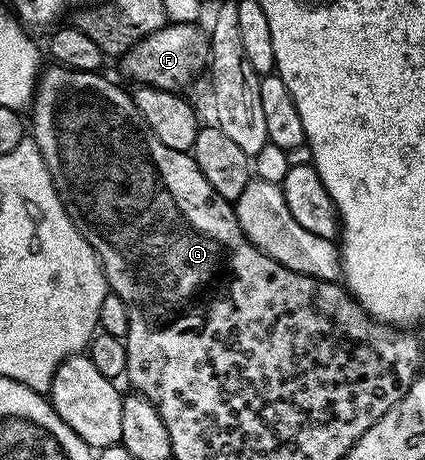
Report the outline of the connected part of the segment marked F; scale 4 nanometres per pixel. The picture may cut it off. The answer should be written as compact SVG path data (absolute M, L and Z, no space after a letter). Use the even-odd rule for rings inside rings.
M172 21L157 32L145 36L118 59L119 66L139 86L182 91L209 66L209 38L195 22Z

